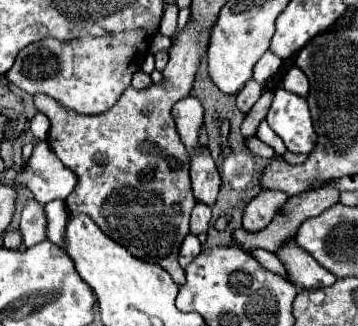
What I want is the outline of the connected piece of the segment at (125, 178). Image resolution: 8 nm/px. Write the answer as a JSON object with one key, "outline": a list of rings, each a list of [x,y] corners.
{"outline":[[[193,26],[185,28],[177,36],[175,44],[169,48],[171,58],[169,58],[169,64],[165,66],[165,70],[161,72],[163,80],[159,84],[151,84],[151,78],[143,70],[139,70],[133,76],[133,84],[131,84],[133,88],[125,90],[125,94],[119,98],[119,102],[111,110],[107,110],[99,116],[85,116],[85,114],[67,110],[57,100],[53,100],[45,94],[33,96],[35,108],[51,120],[49,140],[47,140],[51,150],[53,152],[57,150],[57,158],[69,170],[73,170],[79,178],[79,184],[75,186],[73,194],[69,194],[69,198],[67,198],[67,208],[81,210],[83,214],[89,214],[107,236],[111,236],[115,242],[125,246],[137,258],[165,268],[177,284],[185,282],[185,270],[179,266],[177,254],[179,254],[181,242],[189,234],[189,216],[191,216],[191,210],[197,204],[197,200],[191,194],[191,180],[189,180],[191,158],[177,134],[177,128],[175,128],[175,122],[171,116],[171,108],[177,100],[191,94],[193,78],[195,78],[199,58],[201,58],[201,50],[203,50],[203,44],[201,44],[201,38],[197,38],[197,30],[193,30]]]}

